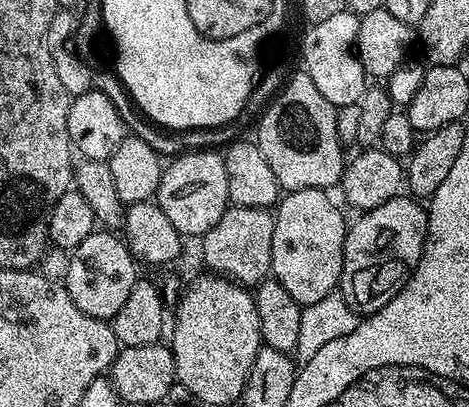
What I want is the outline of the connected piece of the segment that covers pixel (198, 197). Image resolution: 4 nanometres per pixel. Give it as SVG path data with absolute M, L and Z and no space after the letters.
M196 151L182 154L164 168L163 178L154 200L165 211L169 223L177 227L184 238L202 238L204 233L225 215L229 207L229 179L225 175L223 153L219 151Z

